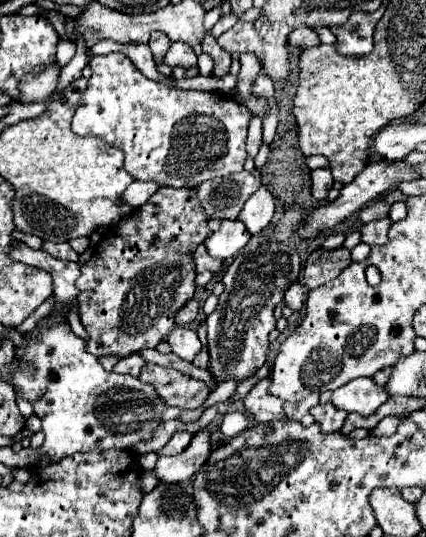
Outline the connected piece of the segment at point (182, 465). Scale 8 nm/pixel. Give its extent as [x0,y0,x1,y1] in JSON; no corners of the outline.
[153,429,211,483]

